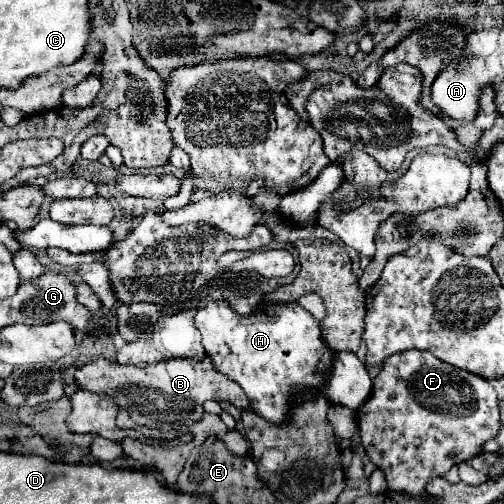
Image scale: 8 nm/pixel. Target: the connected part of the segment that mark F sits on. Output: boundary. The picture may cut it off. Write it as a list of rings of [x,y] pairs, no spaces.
[[[405,350],[395,352],[393,356],[385,358],[381,372],[373,380],[373,394],[371,398],[355,412],[343,406],[329,408],[329,422],[335,426],[335,434],[339,438],[351,438],[359,424],[361,442],[367,450],[371,462],[385,474],[387,490],[405,492],[407,496],[425,500],[425,484],[429,478],[445,476],[451,466],[459,462],[469,462],[471,458],[483,452],[483,446],[497,436],[501,422],[499,422],[499,408],[497,408],[497,394],[493,386],[477,374],[469,374],[461,368],[453,368],[443,360],[435,358],[429,352],[421,350]]]

